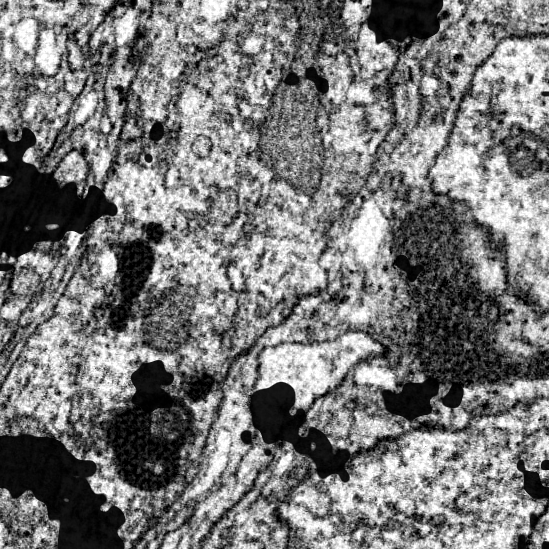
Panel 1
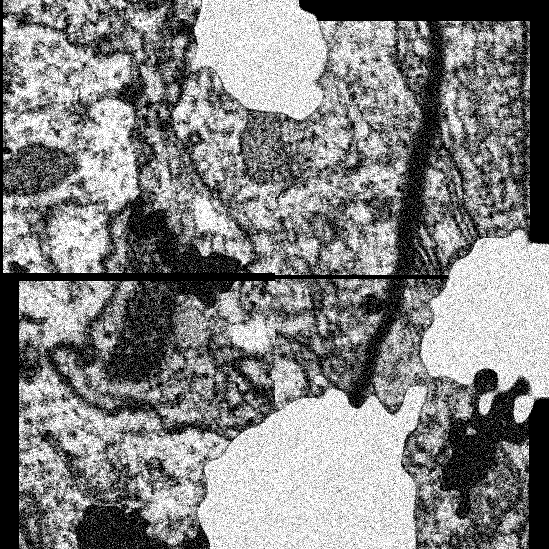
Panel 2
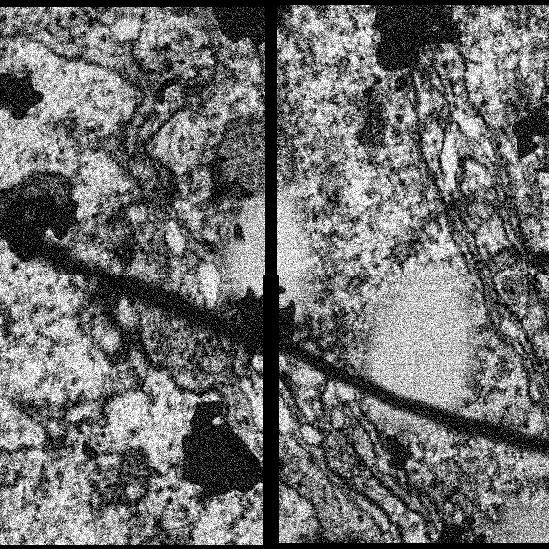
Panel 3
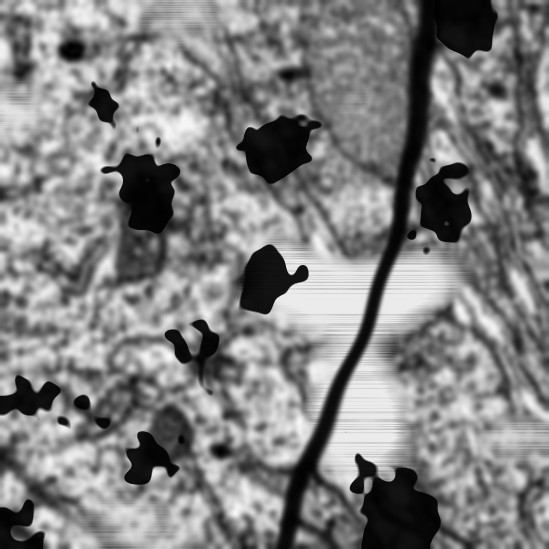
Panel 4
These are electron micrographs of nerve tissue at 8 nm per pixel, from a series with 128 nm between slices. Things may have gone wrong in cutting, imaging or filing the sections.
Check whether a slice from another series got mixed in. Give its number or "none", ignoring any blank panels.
none

